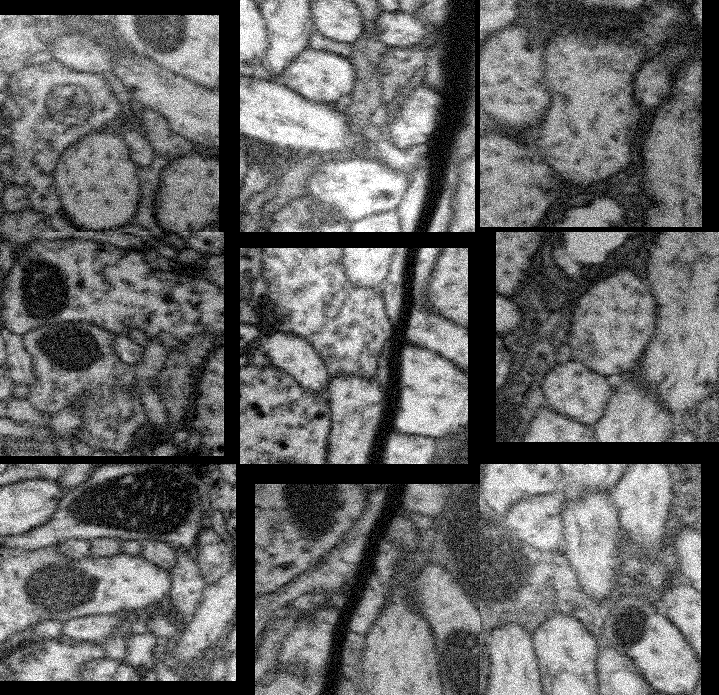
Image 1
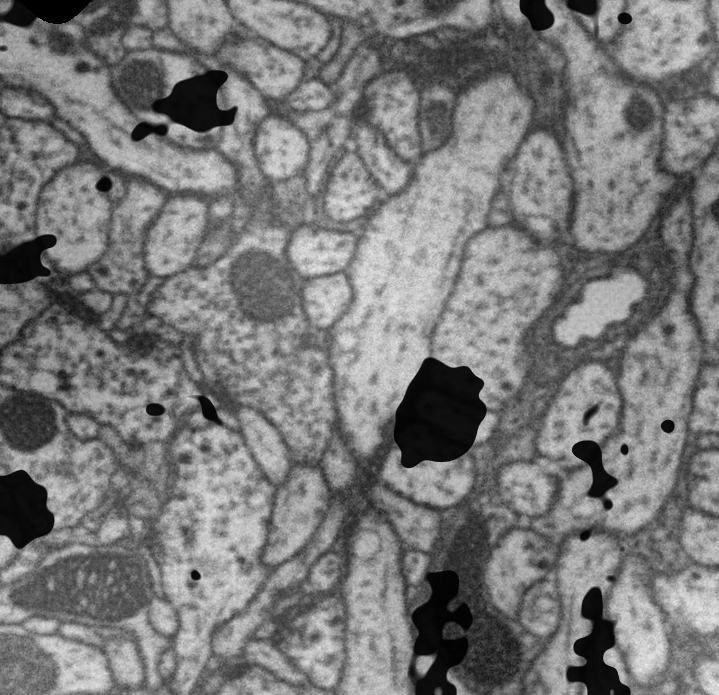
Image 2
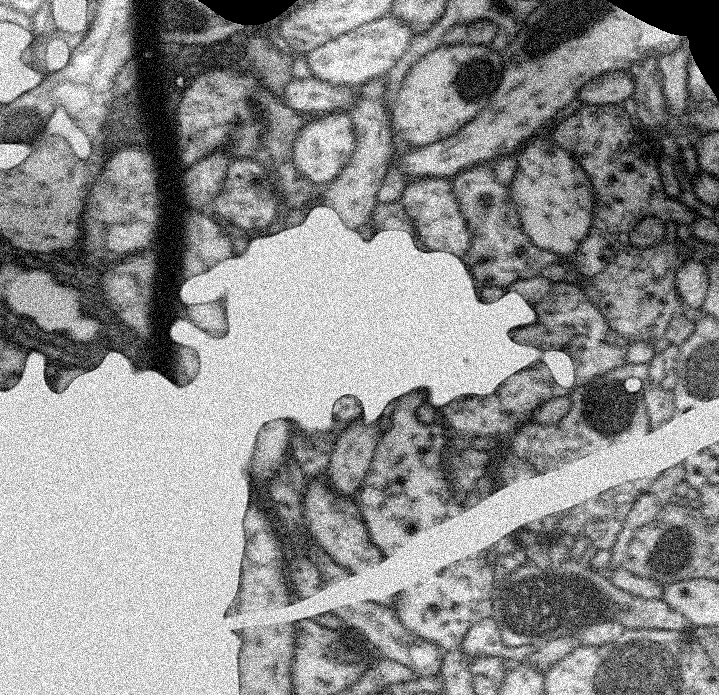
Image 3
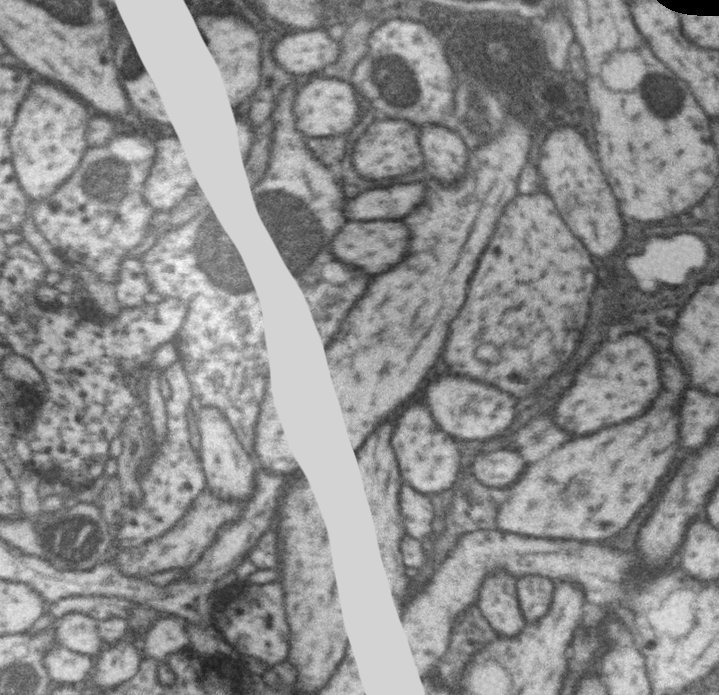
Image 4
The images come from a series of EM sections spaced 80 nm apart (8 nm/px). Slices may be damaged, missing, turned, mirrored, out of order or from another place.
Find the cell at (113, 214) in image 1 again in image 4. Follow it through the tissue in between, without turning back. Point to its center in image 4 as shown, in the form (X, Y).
(48, 140)

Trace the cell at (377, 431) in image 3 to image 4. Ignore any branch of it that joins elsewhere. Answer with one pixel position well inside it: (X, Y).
(229, 471)

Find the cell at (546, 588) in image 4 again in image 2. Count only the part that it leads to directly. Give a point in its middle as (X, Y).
(540, 610)

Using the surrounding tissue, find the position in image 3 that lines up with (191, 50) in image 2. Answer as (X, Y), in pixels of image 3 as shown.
(428, 44)

